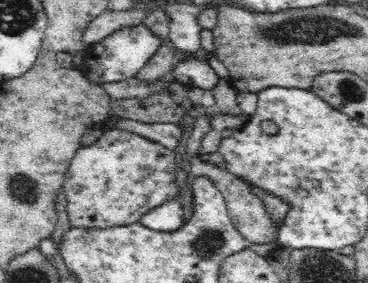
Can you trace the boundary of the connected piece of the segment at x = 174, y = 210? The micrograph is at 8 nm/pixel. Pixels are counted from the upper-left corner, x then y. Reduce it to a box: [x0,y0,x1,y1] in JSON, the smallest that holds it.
[140,195,184,232]

